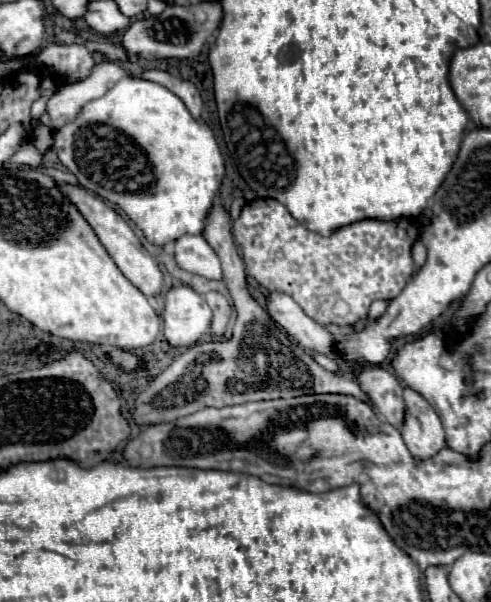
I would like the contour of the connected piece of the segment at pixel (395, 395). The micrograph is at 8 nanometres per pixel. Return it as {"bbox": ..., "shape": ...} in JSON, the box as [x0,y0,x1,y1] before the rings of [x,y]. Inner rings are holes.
{"bbox":[356,366,406,428],"shape":[[[364,366],[356,380],[360,382],[362,390],[366,390],[378,414],[394,428],[400,428],[404,424],[406,404],[402,396],[404,388],[396,380],[396,376],[382,366]]]}

